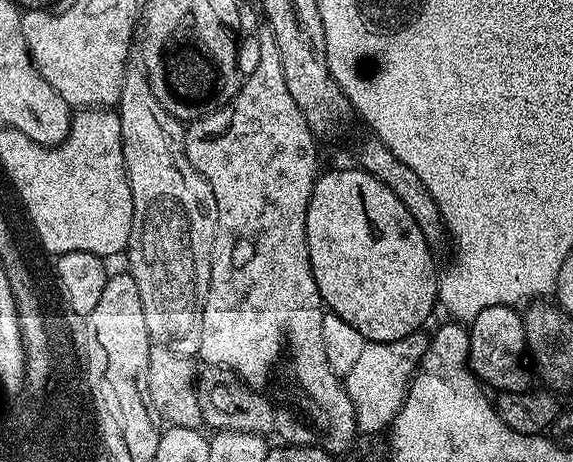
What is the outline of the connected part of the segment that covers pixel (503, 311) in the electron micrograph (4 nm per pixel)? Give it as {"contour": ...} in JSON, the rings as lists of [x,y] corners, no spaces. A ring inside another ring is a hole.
{"contour":[[[493,306],[484,308],[484,312],[480,312],[480,316],[476,316],[468,323],[470,331],[470,361],[468,365],[473,370],[475,378],[489,387],[491,391],[494,389],[494,392],[526,392],[531,389],[531,375],[528,370],[528,375],[526,375],[526,370],[522,367],[522,358],[524,362],[527,357],[526,324],[523,315],[518,313],[519,311],[512,306]]]}

